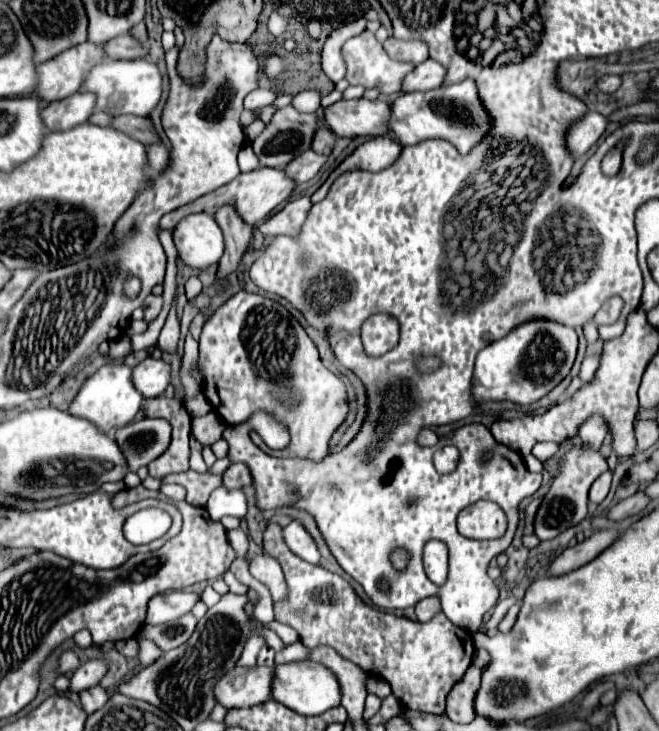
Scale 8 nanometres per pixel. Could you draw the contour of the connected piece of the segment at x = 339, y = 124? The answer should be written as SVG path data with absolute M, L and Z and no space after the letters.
M340 100L324 108L324 122L336 138L388 134L390 106L382 100Z

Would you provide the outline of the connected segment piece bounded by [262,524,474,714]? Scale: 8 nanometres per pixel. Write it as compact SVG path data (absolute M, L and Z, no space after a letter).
M270 524L266 528L262 552L276 558L280 562L282 570L284 570L290 594L288 594L288 600L280 608L280 620L284 624L292 626L300 634L300 642L304 646L330 646L342 658L346 658L346 660L354 662L356 666L360 666L366 674L384 678L392 686L392 694L396 696L400 706L406 708L406 710L444 714L446 696L448 696L450 688L454 686L454 682L460 676L464 676L466 668L470 666L470 662L474 658L474 652L472 652L474 642L472 642L472 636L466 630L454 626L444 614L438 614L432 620L422 624L422 622L416 622L416 620L398 618L394 614L386 614L382 610L370 608L368 604L364 604L358 598L354 588L344 578L340 578L338 574L332 574L332 572L328 572L320 566L308 564L302 558L298 558L296 554L292 554L288 550L288 546L284 544L282 528L278 524Z

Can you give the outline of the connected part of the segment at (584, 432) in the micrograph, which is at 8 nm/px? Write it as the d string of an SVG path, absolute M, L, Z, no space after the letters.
M598 416L594 420L588 420L582 428L580 428L580 440L584 446L588 446L590 450L600 450L602 440L606 436L606 424L602 424L602 420L598 420Z

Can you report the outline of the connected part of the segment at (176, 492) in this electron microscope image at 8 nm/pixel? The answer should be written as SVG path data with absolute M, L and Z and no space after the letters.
M164 484L164 486L160 486L160 492L162 492L166 498L174 500L174 502L184 500L184 496L186 496L184 486L176 486L176 484Z

